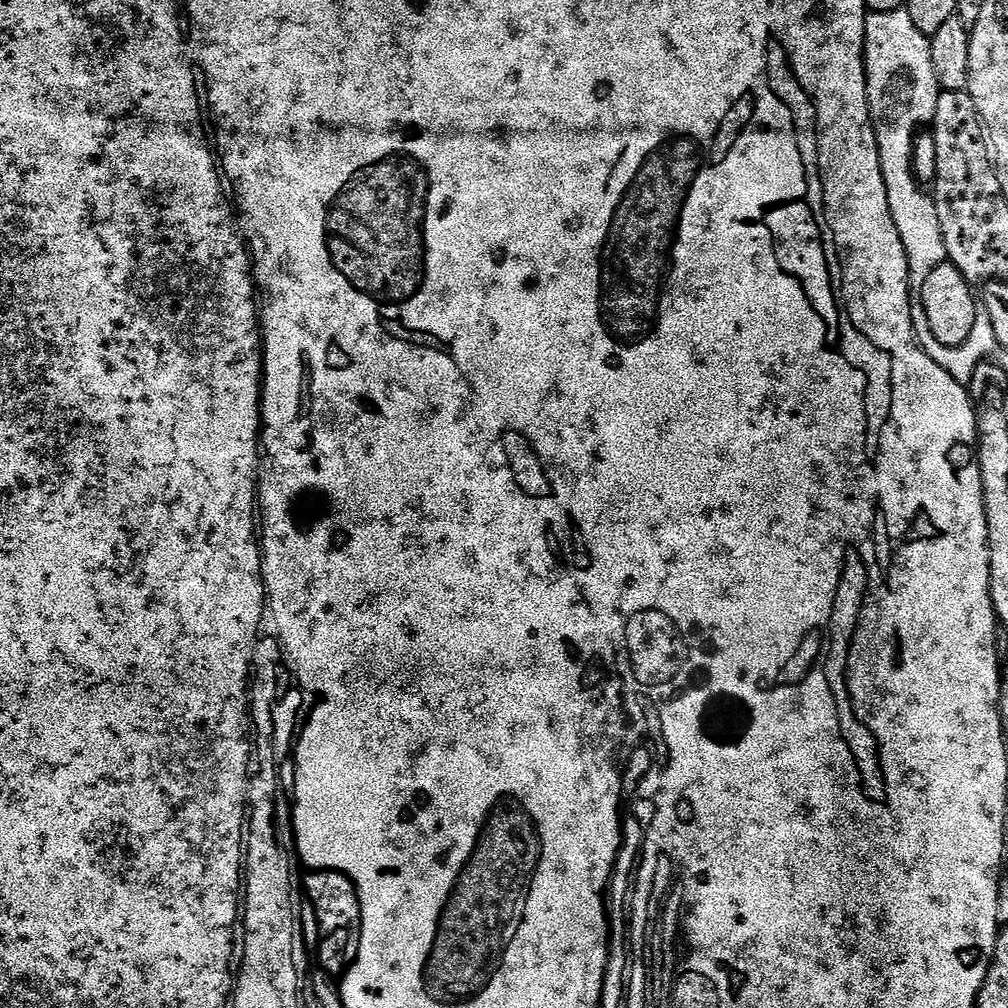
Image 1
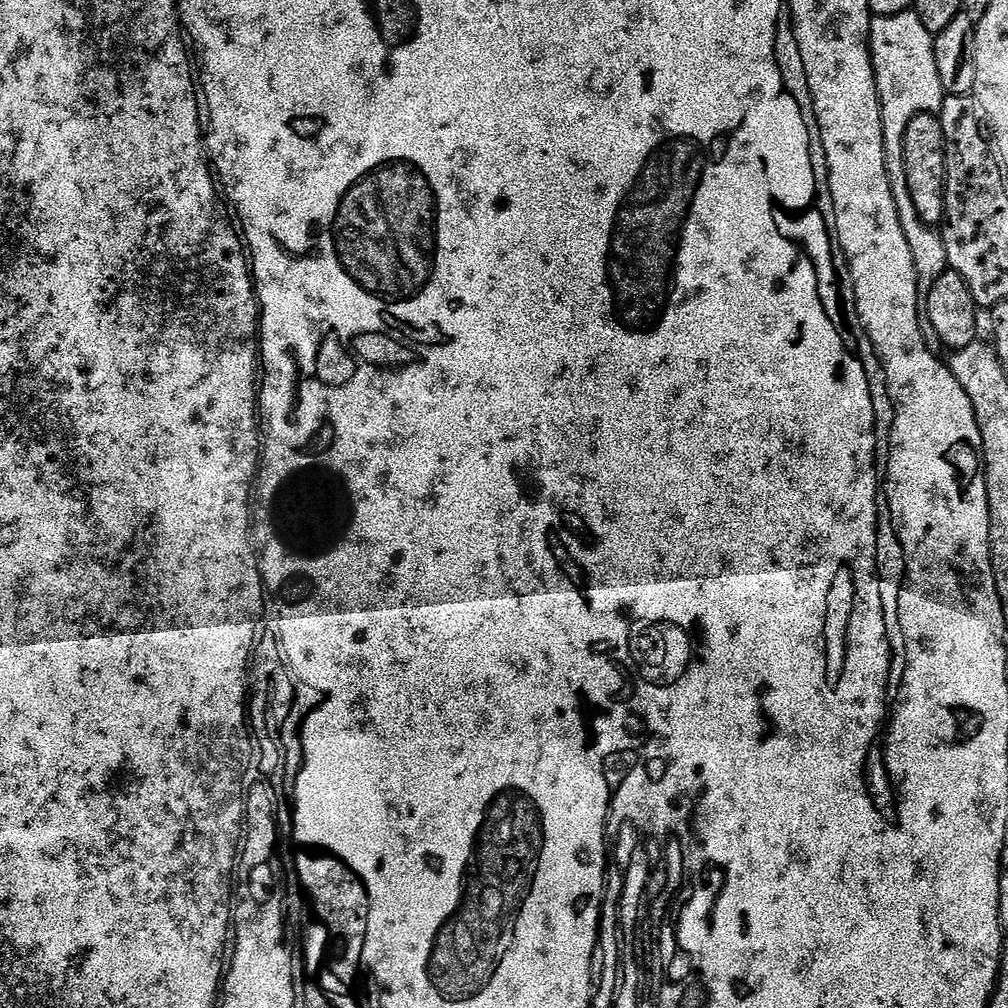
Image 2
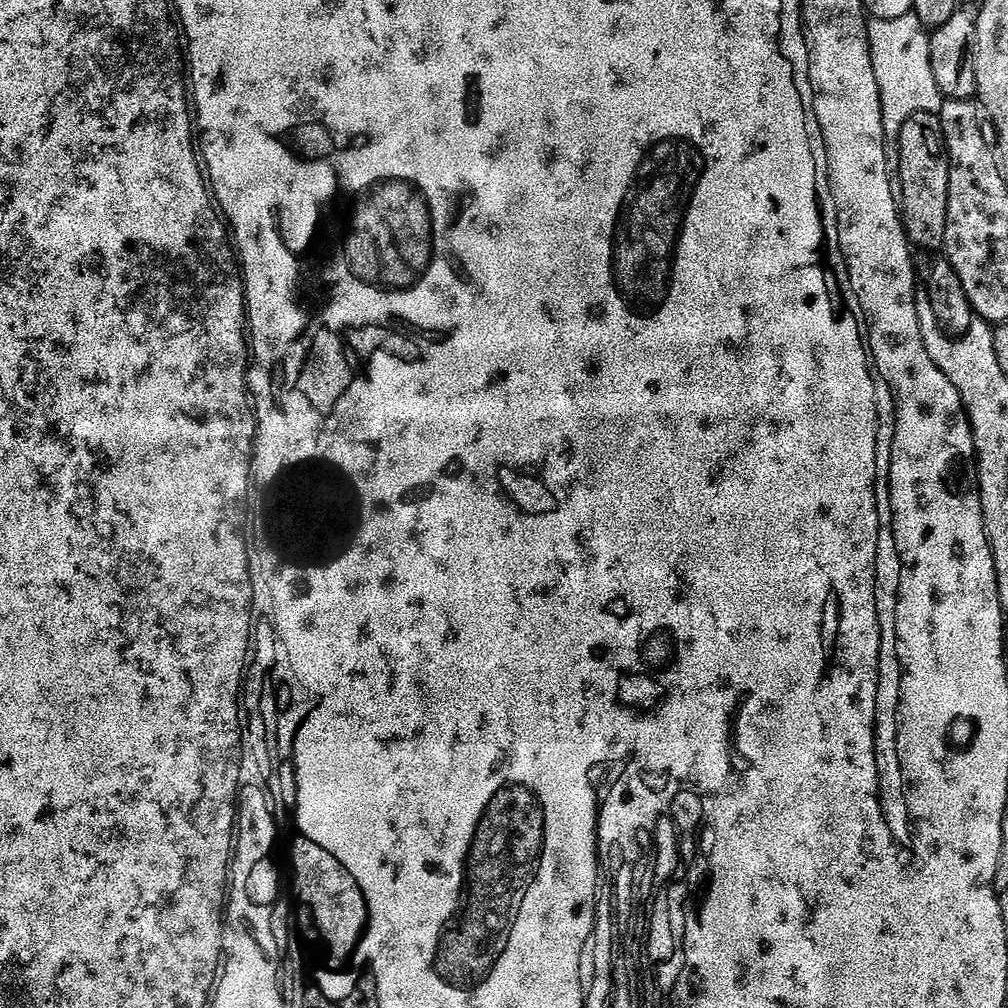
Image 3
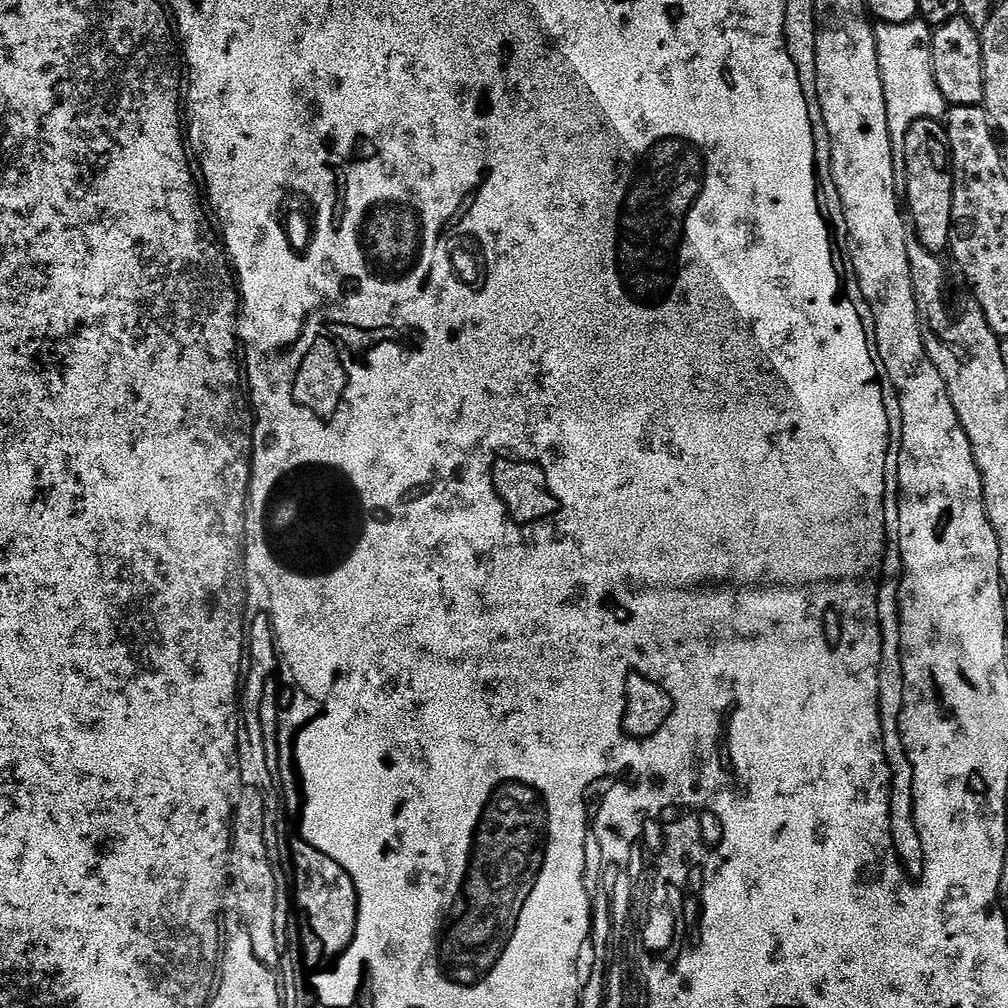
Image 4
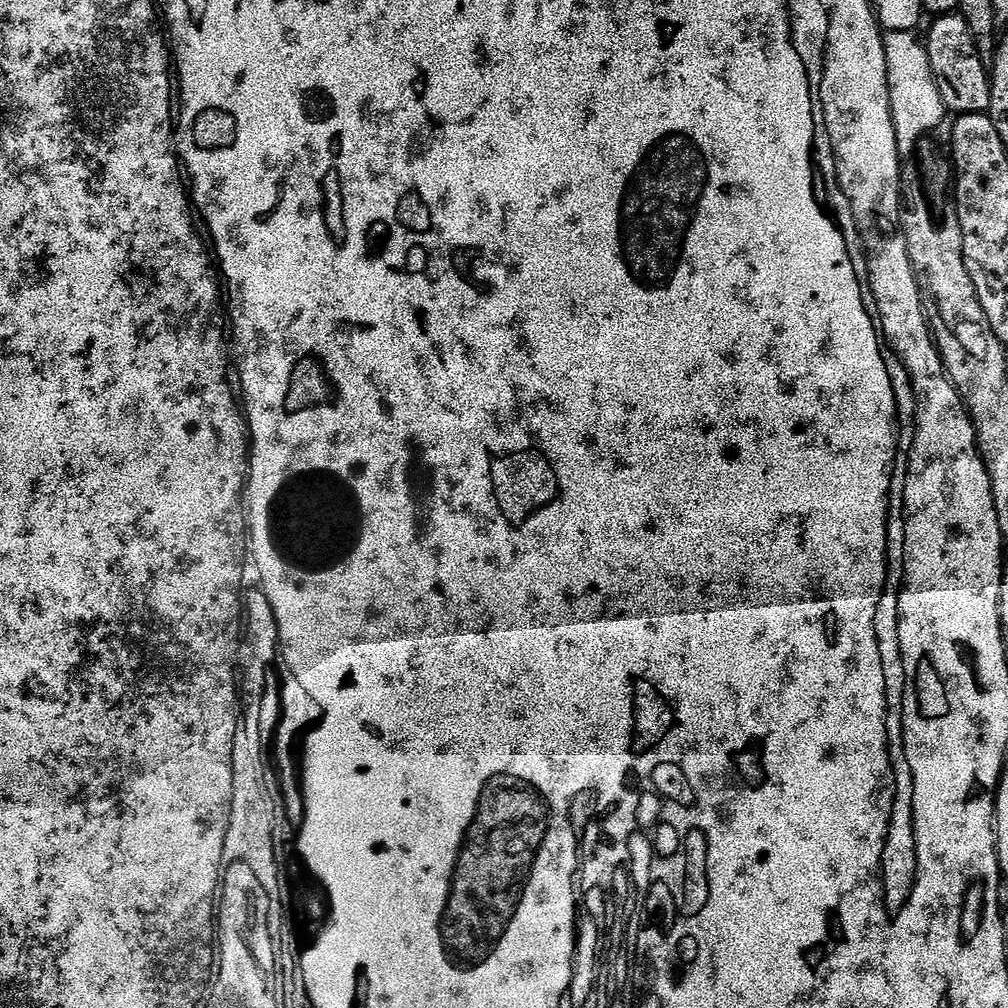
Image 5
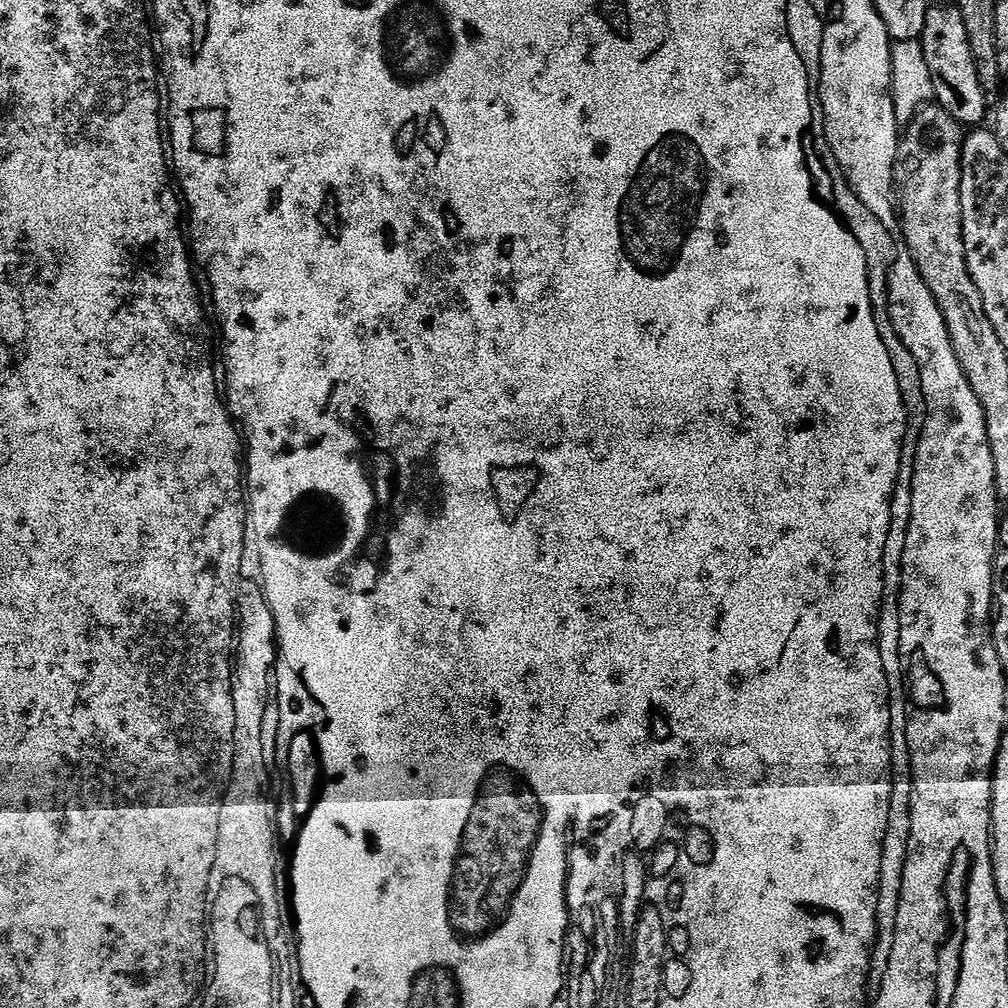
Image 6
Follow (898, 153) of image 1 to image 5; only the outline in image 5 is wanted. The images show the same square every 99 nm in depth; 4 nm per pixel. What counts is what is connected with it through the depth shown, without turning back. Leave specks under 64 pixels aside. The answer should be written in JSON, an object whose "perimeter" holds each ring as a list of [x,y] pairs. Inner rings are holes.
{"perimeter":[[[884,32],[884,49],[888,67],[888,89],[892,121],[898,126],[904,124],[940,124],[946,117],[944,99],[936,85],[930,66],[928,46],[923,39],[911,32]]]}

